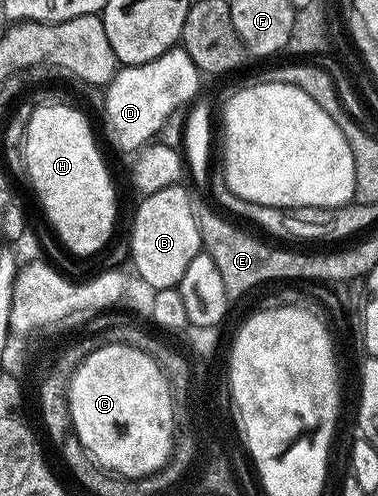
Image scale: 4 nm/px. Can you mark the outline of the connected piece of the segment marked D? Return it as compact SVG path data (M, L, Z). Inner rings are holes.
M181 46L173 47L168 53L164 53L159 59L148 61L144 65L123 66L114 80L105 86L106 108L106 139L118 151L132 151L138 153L143 147L157 136L158 131L168 121L168 117L174 111L181 111L187 105L194 103L199 98L198 86L204 82L203 76L196 69L192 57L183 51Z

